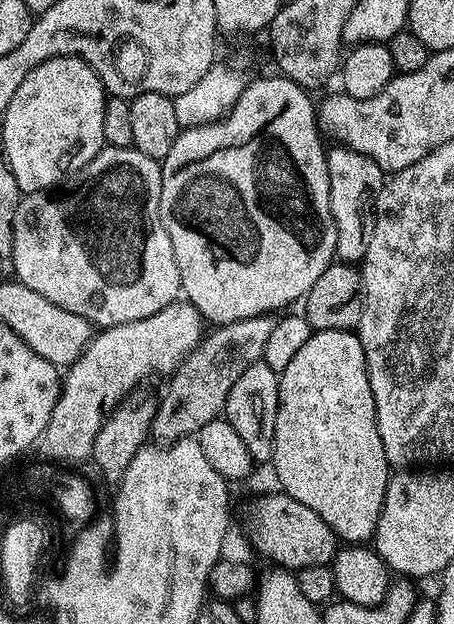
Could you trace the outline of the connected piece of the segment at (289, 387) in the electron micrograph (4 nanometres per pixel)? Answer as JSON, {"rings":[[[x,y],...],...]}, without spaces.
{"rings":[[[322,330],[313,331],[312,337],[294,354],[294,359],[290,361],[290,366],[279,373],[280,378],[280,401],[278,402],[278,418],[274,426],[274,454],[270,461],[270,468],[276,471],[276,476],[280,479],[279,487],[290,498],[302,502],[302,506],[310,506],[326,526],[341,541],[352,546],[360,546],[371,541],[376,534],[378,518],[382,514],[382,506],[386,498],[386,486],[390,479],[390,465],[386,458],[386,450],[382,450],[382,434],[378,434],[378,422],[376,421],[376,407],[374,406],[374,394],[370,390],[370,378],[368,377],[368,367],[366,366],[366,354],[362,350],[362,342],[355,331],[343,332],[342,330]]]}

